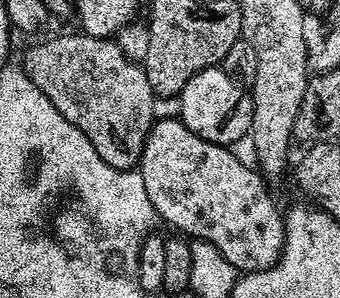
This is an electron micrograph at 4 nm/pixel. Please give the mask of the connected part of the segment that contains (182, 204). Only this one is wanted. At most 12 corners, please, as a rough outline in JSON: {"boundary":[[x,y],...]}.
{"boundary":[[179,119],[138,172],[155,214],[240,273],[268,269],[285,218],[267,182]]}

